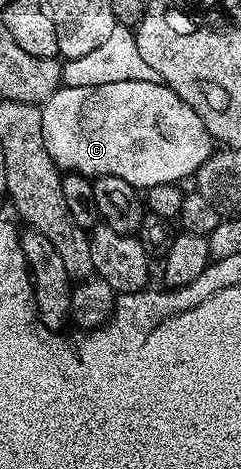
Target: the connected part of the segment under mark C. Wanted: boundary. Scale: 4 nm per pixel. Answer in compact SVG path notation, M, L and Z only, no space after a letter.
M160 80L59 87L41 105L41 118L43 143L58 170L79 173L90 179L108 177L125 181L138 191L150 191L159 184L181 183L184 177L192 178L215 149L213 138L207 127L203 127L203 119Z

